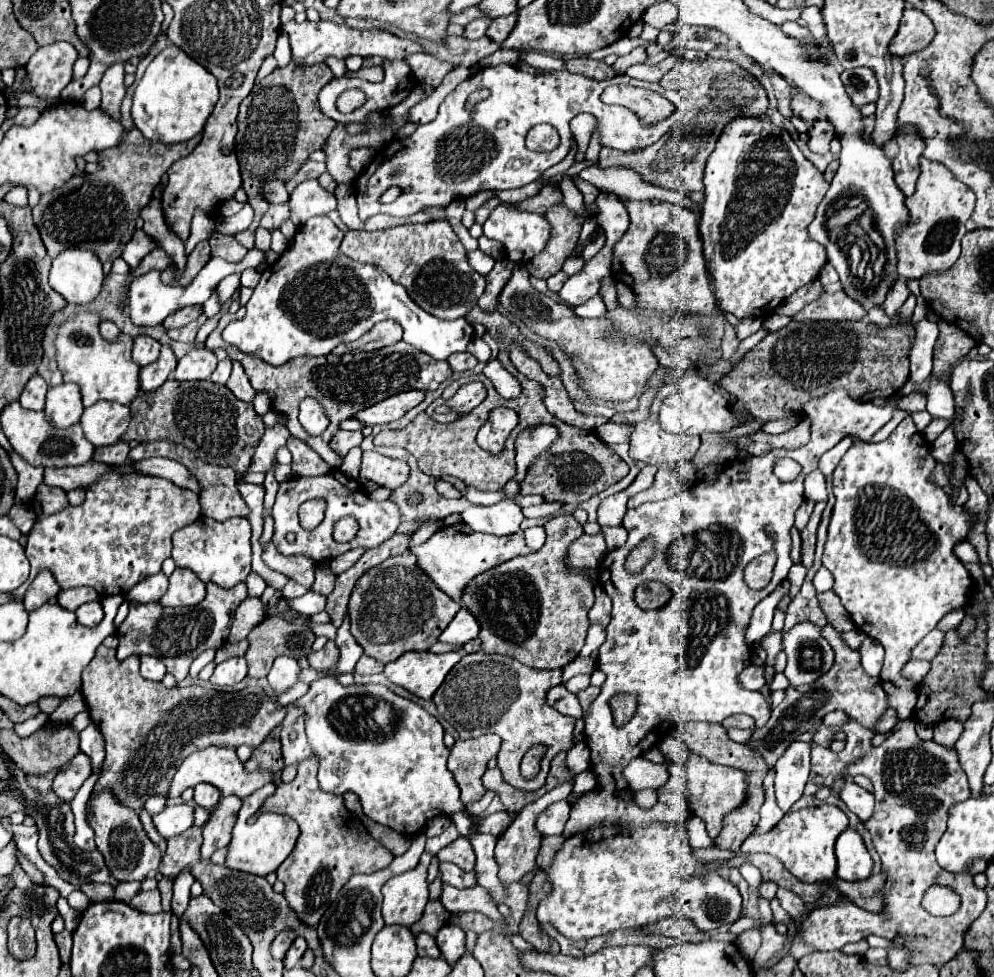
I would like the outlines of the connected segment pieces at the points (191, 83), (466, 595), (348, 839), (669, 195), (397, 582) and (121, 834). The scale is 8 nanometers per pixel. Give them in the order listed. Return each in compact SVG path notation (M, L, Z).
M170 44L146 68L132 98L130 116L144 138L156 142L186 142L204 130L208 116L218 102L216 78L186 56L184 50Z
M562 514L544 528L548 538L542 550L478 574L460 596L460 606L480 624L482 652L510 656L536 670L564 668L578 656L590 624L588 610L594 604L594 584L584 576L564 572L562 562L568 546L584 534L582 524L572 514Z
M310 756L298 764L298 776L290 784L278 784L272 798L266 800L266 810L288 814L300 826L300 838L292 854L276 870L284 882L284 896L298 920L308 926L318 926L320 918L336 898L340 888L352 874L372 874L392 862L392 852L370 838L360 820L346 810L344 800L336 794L322 792L318 786L318 758Z
M590 166L580 172L580 178L594 184L600 192L612 192L620 200L648 200L648 198L658 198L658 200L670 200L676 204L688 204L678 192L674 190L664 190L652 184L646 184L634 170L616 166L616 168L606 168L600 170L598 166Z
M412 552L390 556L382 564L366 570L358 578L348 602L352 636L364 648L364 654L376 658L380 664L388 664L412 650L428 650L438 642L438 634L458 610L458 602L430 580Z
M102 790L102 794L90 798L88 806L90 808L86 810L86 822L94 830L96 848L102 852L106 866L110 868L114 878L118 878L118 882L142 880L150 870L158 870L162 858L160 848L146 836L142 822L132 808L122 806L118 798L110 794L110 790Z

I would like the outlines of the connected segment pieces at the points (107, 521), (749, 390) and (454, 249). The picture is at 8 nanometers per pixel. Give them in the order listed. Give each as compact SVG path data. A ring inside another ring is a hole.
M108 470L86 488L86 500L80 506L66 506L64 510L38 520L26 544L26 558L30 562L29 578L22 586L12 592L15 601L22 601L28 586L40 570L50 570L60 584L60 588L76 588L76 586L92 586L100 596L110 594L126 594L140 580L158 574L162 562L172 552L172 534L196 522L200 518L200 502L198 496L190 490L182 490L174 486L170 480L158 476L146 476L138 472L122 474L116 470Z
M866 320L790 322L782 330L768 334L744 356L740 366L720 382L726 390L736 394L737 406L748 410L753 418L745 420L733 411L740 420L738 428L726 434L702 434L700 450L694 456L696 472L710 464L724 464L736 458L734 448L718 446L718 442L726 442L738 434L746 436L758 432L766 420L798 416L804 402L826 394L826 390L842 386L848 390L850 398L860 402L894 396L910 374L908 348L912 338L912 324L876 326Z
M446 220L406 224L378 232L348 230L340 250L356 262L380 266L394 282L406 288L408 296L420 308L442 320L456 320L466 316L486 286L486 278L470 268L466 250Z

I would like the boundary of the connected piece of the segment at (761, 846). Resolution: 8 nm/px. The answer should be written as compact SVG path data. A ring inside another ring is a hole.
M820 804L786 814L770 832L750 836L742 844L742 852L764 852L776 856L784 868L794 874L800 882L822 882L826 878L836 878L836 856L834 842L848 828L846 814L830 804Z

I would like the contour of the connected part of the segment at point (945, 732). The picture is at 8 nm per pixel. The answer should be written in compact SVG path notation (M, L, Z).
M950 720L950 722L940 722L938 726L934 726L934 742L942 744L942 746L954 746L956 740L962 734L962 724Z

